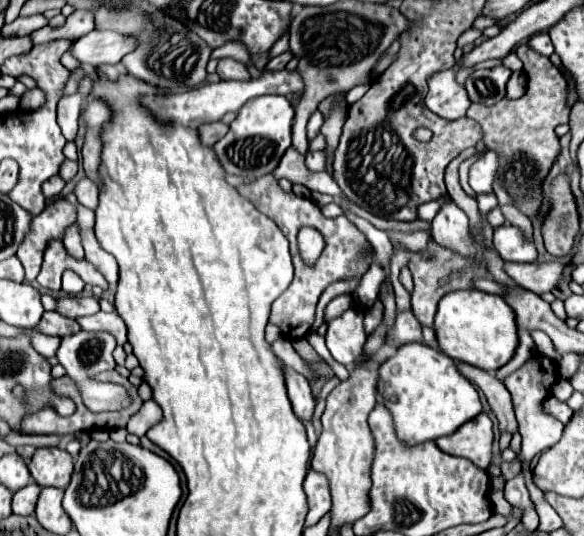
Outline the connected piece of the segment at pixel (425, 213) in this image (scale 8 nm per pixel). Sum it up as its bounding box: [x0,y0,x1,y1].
[419,193,451,221]

